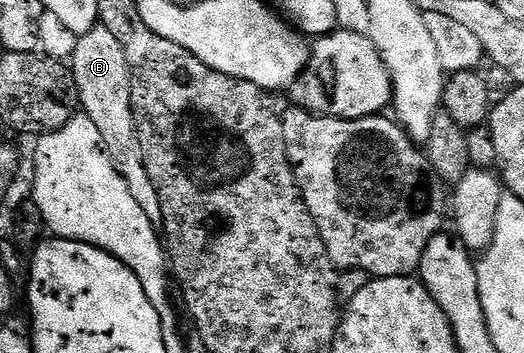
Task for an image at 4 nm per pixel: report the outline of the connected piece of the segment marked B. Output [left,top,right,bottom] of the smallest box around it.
[71,23,163,226]

